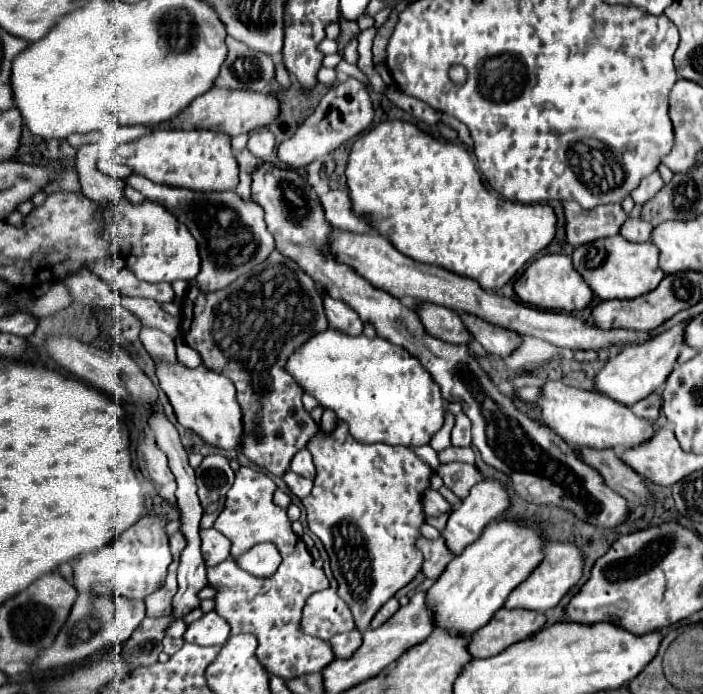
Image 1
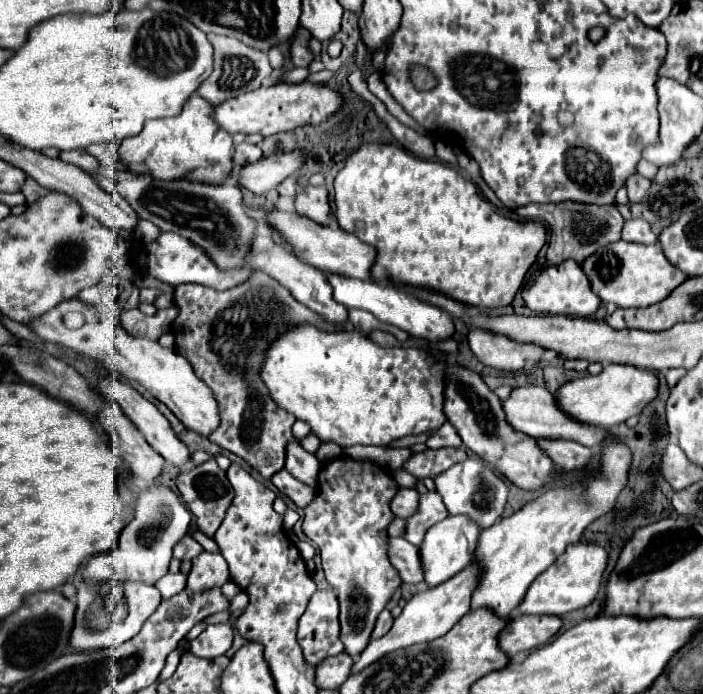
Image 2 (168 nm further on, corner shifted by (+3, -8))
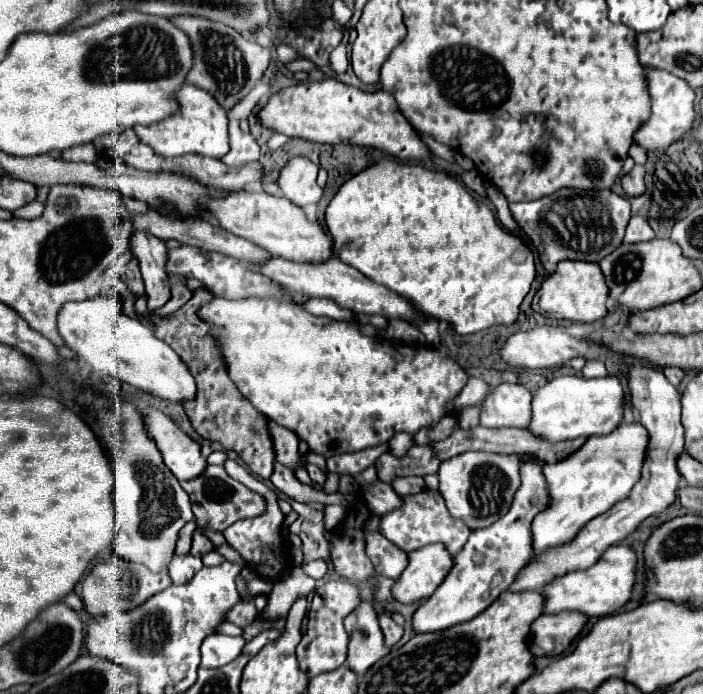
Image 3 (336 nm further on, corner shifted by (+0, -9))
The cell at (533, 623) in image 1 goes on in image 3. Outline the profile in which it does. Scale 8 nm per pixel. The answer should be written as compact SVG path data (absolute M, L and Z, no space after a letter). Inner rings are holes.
M562 611L556 615L540 615L528 635L530 651L534 657L556 657L564 653L572 639L582 631L586 615L576 611Z

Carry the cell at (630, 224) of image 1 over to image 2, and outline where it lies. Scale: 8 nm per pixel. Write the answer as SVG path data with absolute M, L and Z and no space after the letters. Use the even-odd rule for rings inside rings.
M643 218L627 220L623 226L623 240L639 242L639 244L653 244L657 236L651 232L651 226Z

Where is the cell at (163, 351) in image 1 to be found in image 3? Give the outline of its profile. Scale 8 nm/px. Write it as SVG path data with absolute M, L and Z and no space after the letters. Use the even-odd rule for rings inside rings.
M174 277L172 281L174 281L174 285L172 285L172 297L170 297L170 301L166 305L162 305L158 309L158 315L160 317L166 317L166 315L176 313L192 297L192 291L188 287L184 287L184 283L182 283L184 279L182 277Z

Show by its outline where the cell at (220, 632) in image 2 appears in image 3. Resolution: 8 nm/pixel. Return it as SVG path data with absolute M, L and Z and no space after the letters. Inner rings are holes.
M208 635L202 643L202 667L206 669L216 669L224 667L226 663L234 661L242 647L244 647L244 637L230 637L230 635Z

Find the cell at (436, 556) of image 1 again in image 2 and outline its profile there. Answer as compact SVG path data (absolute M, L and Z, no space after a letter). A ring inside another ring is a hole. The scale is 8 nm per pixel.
M389 538L387 542L387 556L389 562L399 572L401 580L407 584L419 584L423 582L421 570L419 570L419 548L411 546L403 538Z

